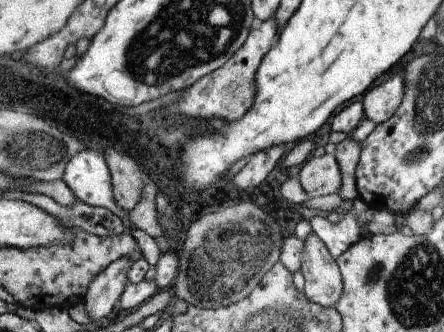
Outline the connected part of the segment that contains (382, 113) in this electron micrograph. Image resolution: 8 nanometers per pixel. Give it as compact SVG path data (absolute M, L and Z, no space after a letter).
M394 74L386 82L366 90L360 98L364 118L370 120L372 124L382 124L382 122L390 120L390 116L400 106L402 86L404 86L402 74Z

